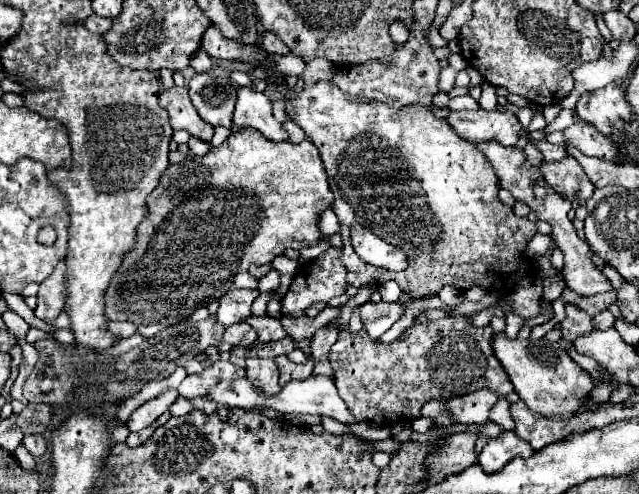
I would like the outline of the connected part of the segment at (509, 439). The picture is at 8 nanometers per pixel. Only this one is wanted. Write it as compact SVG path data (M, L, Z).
M502 432L500 436L490 438L486 442L486 446L482 448L482 452L478 456L478 464L486 472L498 472L512 458L516 458L516 456L528 458L530 454L534 454L534 450L528 442L522 442L514 432Z

